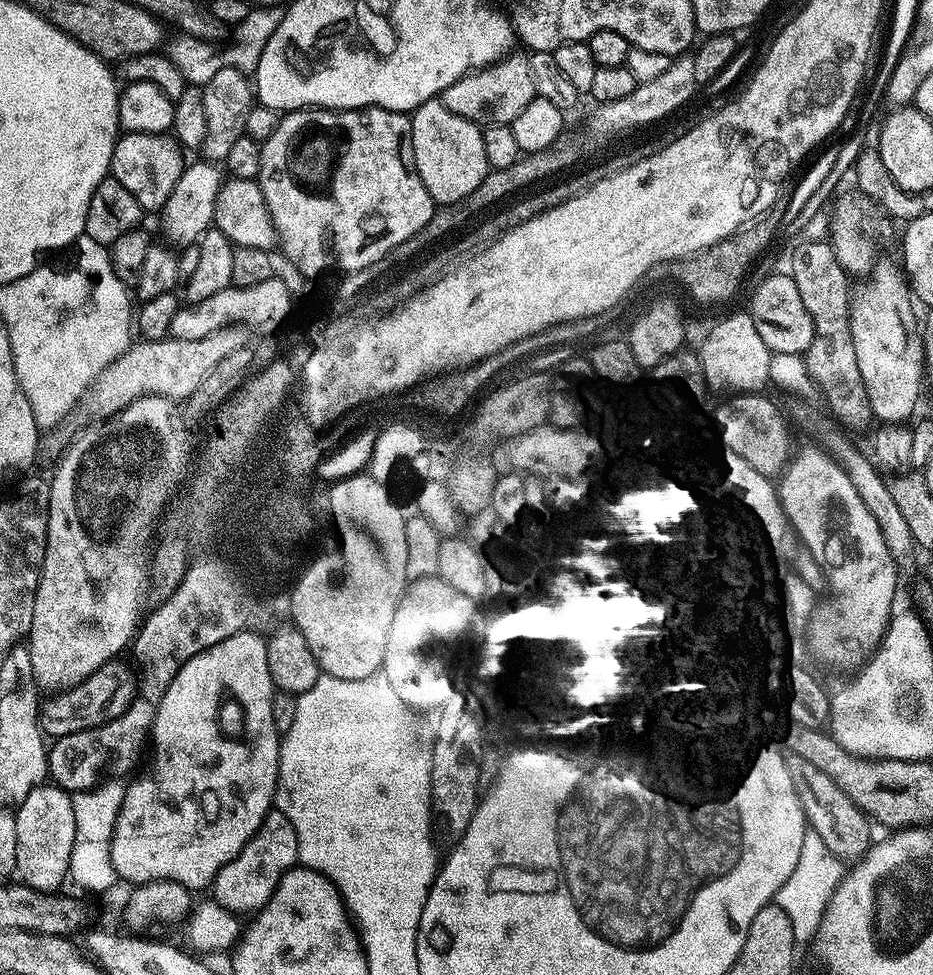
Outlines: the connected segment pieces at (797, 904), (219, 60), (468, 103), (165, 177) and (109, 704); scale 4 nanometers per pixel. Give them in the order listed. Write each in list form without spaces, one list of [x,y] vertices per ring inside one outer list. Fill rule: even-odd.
[[[813,832],[804,834],[802,849],[795,870],[779,888],[774,901],[778,906],[781,906],[782,910],[786,912],[786,916],[790,918],[794,938],[798,944],[804,944],[811,939],[814,940],[819,935],[825,908],[833,896],[834,890],[840,885],[845,871],[843,861],[826,850],[822,838]]]
[[[253,7],[246,14],[245,20],[235,25],[236,44],[225,43],[223,46],[217,46],[207,40],[176,34],[173,40],[171,37],[167,41],[166,54],[170,62],[174,62],[174,66],[182,70],[182,78],[192,86],[203,86],[206,82],[210,82],[210,78],[214,78],[214,74],[218,74],[218,70],[223,68],[237,68],[242,73],[252,74],[258,66],[258,58],[262,58],[262,50],[266,50],[266,42],[270,42],[270,34],[278,30],[278,22],[282,17],[284,17],[283,7]],[[224,46],[225,48],[220,48]]]
[[[512,52],[494,64],[474,70],[462,79],[456,80],[441,93],[440,99],[454,114],[467,120],[485,125],[509,125],[529,105],[535,95],[536,87],[530,72],[528,56],[525,53]]]
[[[124,132],[114,146],[110,169],[111,179],[122,182],[122,186],[126,186],[126,190],[130,190],[130,194],[134,194],[134,198],[145,213],[159,213],[170,198],[180,173],[186,167],[186,162],[180,158],[180,154],[182,152],[178,141],[172,134]]]
[[[121,662],[103,664],[78,686],[49,695],[40,705],[40,731],[48,738],[69,736],[76,731],[100,727],[118,718],[134,699],[134,672]]]

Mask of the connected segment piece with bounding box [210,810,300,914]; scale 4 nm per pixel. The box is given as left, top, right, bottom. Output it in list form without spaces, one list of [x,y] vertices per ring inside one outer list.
[[[275,810],[268,812],[262,826],[258,826],[258,830],[250,838],[250,842],[246,842],[240,853],[230,862],[226,862],[222,870],[218,870],[216,879],[210,885],[211,899],[231,912],[255,914],[274,894],[280,879],[292,868],[297,867],[299,859],[298,834],[294,834],[290,818]]]

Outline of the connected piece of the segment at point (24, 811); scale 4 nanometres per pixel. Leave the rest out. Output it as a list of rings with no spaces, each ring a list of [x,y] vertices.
[[[51,782],[39,784],[15,809],[18,822],[18,858],[15,875],[20,876],[19,883],[39,894],[51,894],[63,880],[70,876],[70,854],[74,850],[74,806],[72,796],[63,788],[57,788]]]

